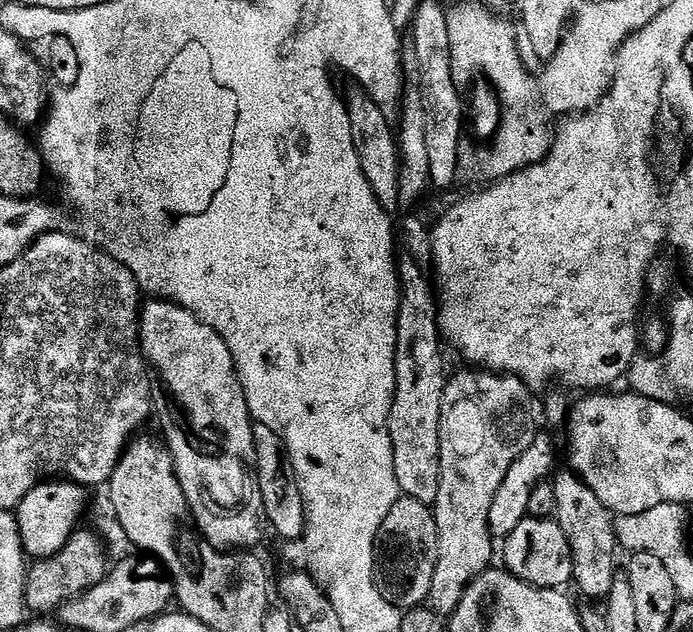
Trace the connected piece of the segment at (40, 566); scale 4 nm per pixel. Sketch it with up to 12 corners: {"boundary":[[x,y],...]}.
{"boundary":[[73,535],[27,573],[27,607],[52,612],[110,571],[92,536]]}

